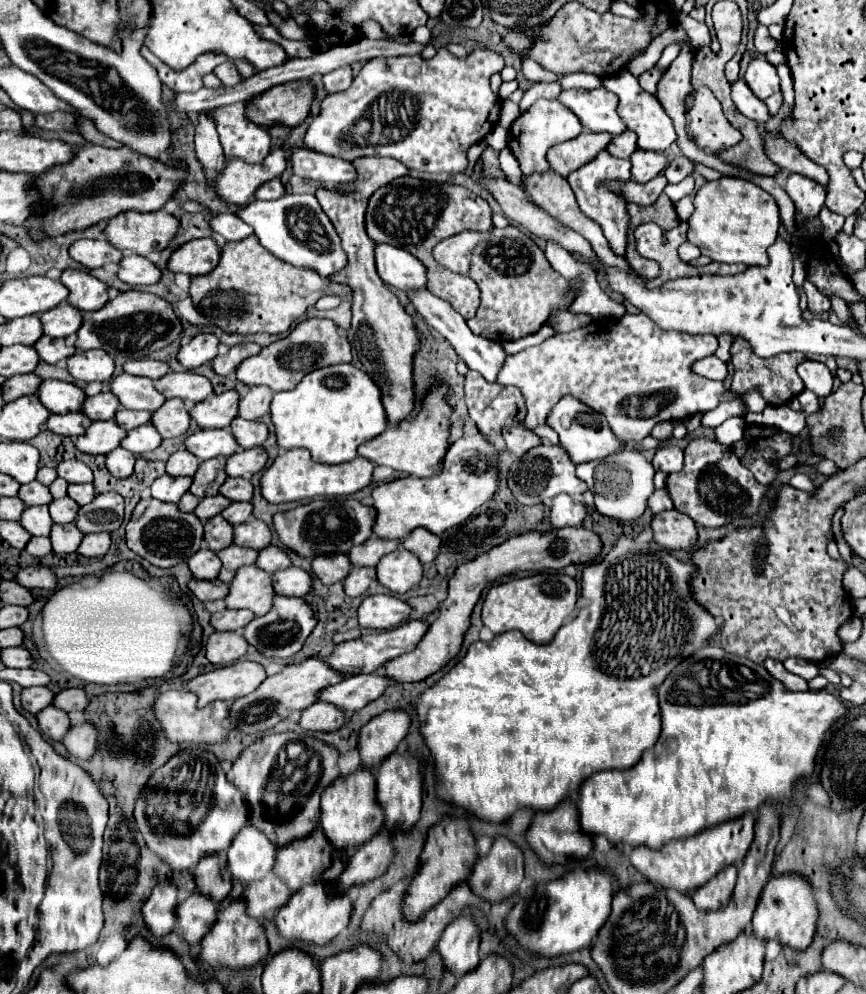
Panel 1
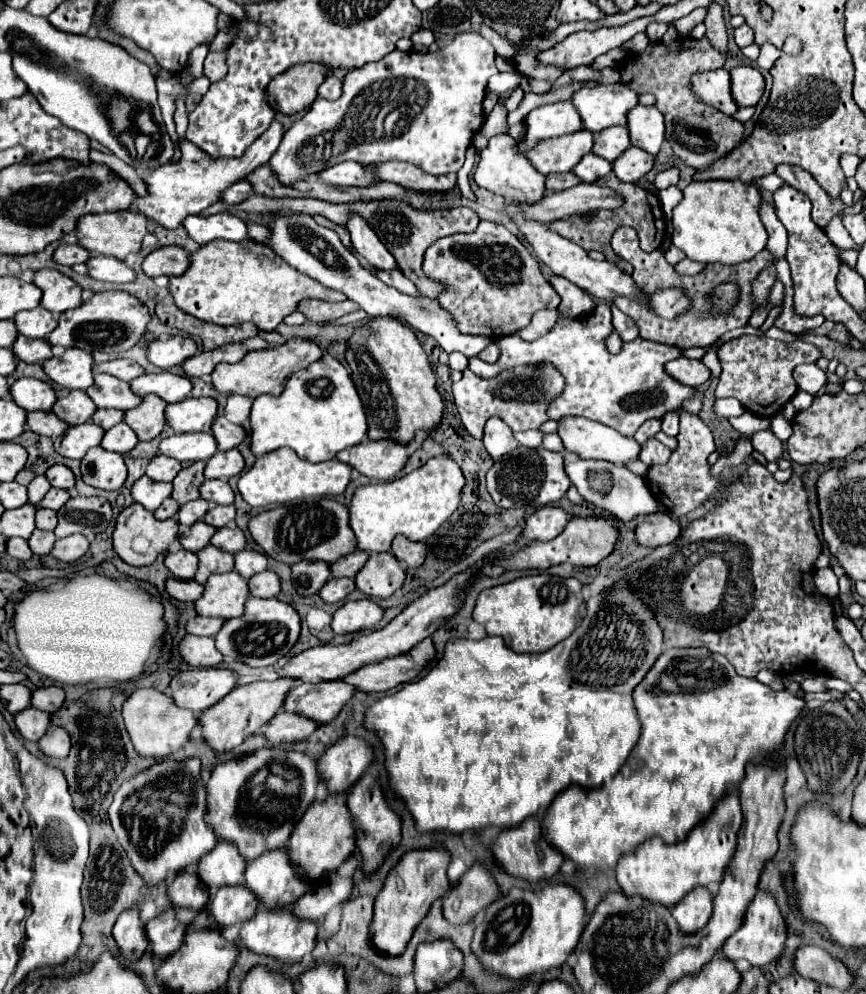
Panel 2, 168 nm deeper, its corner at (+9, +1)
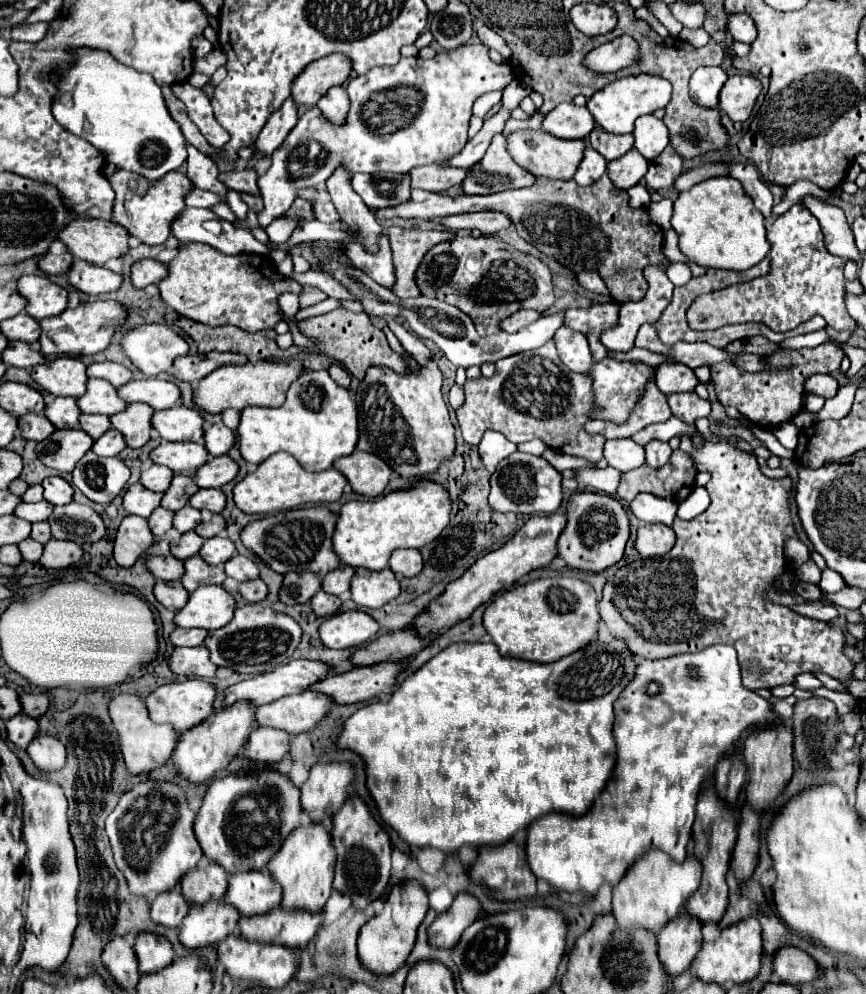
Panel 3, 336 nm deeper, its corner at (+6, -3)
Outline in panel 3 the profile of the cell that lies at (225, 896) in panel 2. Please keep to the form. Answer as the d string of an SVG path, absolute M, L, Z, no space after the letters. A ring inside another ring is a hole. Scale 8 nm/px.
M224 901L190 907L182 921L178 941L188 949L210 947L232 935L238 927L238 919L238 911L234 911L234 907L226 905Z

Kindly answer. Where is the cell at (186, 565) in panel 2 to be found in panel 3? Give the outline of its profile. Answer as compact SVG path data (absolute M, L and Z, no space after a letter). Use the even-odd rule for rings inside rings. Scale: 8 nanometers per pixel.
M146 555L144 565L160 581L178 581L182 577L182 561L174 559L172 555L166 557Z

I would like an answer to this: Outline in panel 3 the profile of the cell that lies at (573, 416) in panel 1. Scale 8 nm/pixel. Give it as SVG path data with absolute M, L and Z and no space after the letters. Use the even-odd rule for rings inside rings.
M614 439L606 441L604 457L608 459L610 467L626 473L644 465L644 447L632 439Z

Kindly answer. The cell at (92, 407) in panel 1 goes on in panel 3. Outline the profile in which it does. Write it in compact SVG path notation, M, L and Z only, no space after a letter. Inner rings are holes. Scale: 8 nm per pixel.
M56 397L46 405L44 415L58 429L74 429L78 427L80 409L76 405L76 397Z

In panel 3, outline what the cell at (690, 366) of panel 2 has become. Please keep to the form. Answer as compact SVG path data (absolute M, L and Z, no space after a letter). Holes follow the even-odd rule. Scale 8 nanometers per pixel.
M662 363L656 367L656 387L666 393L682 393L682 391L694 391L698 379L690 367L684 367L682 363Z

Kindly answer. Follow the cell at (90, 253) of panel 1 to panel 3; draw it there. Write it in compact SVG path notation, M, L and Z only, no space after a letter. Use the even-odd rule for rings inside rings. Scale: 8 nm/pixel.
M46 253L46 255L42 255L38 259L38 267L46 275L66 273L68 271L66 267L70 267L70 263L72 263L72 255L70 253L64 253L64 255L50 255L50 253Z

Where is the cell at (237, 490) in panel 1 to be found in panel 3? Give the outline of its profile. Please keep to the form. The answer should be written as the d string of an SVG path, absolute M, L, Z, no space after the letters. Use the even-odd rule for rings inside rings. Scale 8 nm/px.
M198 489L190 497L190 505L194 509L208 509L212 513L220 513L226 505L226 497L220 489Z

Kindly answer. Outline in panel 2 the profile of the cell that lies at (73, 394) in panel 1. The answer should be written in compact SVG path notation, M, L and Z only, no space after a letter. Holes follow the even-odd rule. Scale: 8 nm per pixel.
M17 379L11 385L11 395L25 411L51 411L57 401L55 389L39 379Z

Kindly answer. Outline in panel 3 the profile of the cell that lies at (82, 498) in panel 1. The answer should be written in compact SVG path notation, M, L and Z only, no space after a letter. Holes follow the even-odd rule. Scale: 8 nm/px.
M20 501L18 507L14 509L14 515L24 519L24 521L30 521L30 523L38 523L38 521L46 521L52 513L54 505L46 503L46 501L38 501L38 503L26 503L26 501Z

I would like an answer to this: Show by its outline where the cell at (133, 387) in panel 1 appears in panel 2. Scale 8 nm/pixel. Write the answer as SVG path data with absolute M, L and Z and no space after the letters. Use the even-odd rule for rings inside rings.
M107 373L95 375L95 385L87 389L87 395L93 399L97 407L105 409L133 409L141 403L141 397L131 391L131 385L119 381Z

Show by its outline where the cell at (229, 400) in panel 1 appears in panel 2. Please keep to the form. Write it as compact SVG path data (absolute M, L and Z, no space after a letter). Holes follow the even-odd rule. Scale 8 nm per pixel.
M211 397L201 399L185 399L181 403L167 405L167 423L175 429L175 433L189 433L189 431L211 431L211 423L217 417L217 401Z

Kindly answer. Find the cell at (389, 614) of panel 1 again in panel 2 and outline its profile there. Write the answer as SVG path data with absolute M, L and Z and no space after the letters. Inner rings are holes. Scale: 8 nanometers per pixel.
M371 599L347 601L333 615L333 633L355 633L363 629L373 629L383 619L383 609Z

